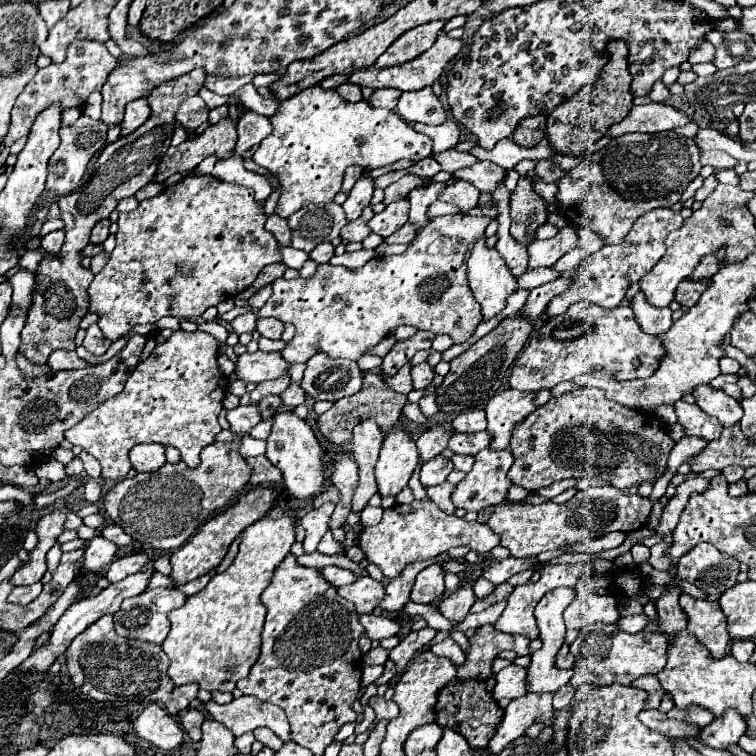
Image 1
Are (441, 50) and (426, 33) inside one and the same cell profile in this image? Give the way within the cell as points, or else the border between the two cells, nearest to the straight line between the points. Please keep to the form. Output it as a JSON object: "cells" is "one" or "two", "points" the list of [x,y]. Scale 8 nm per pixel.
{"cells":"two","points":[[374,66],[381,69],[410,62],[417,58],[417,56],[422,55],[423,52],[429,50],[441,33]]}

